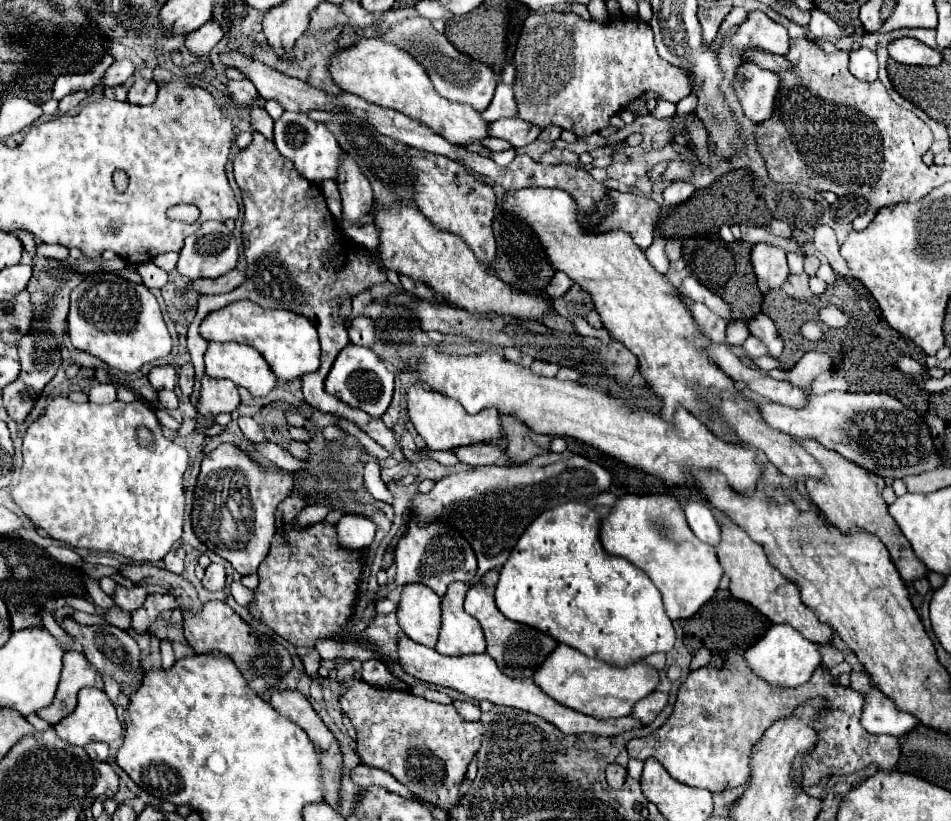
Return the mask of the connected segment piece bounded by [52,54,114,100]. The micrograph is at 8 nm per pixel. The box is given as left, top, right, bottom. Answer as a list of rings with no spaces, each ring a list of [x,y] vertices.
[[[106,54],[88,74],[66,74],[66,76],[58,76],[54,90],[52,90],[52,98],[54,100],[62,100],[68,94],[80,92],[80,90],[90,90],[90,86],[96,86],[96,82],[100,82],[102,74],[106,72],[106,68],[114,62],[114,58],[110,54]]]

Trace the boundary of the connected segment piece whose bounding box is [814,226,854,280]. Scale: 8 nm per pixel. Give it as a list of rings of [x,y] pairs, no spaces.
[[[816,226],[816,234],[814,234],[814,246],[818,248],[818,252],[822,252],[830,266],[846,280],[854,280],[850,268],[846,266],[846,260],[840,256],[840,246],[836,242],[836,234],[830,226]]]

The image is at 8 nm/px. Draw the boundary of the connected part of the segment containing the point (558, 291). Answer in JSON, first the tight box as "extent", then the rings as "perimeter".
{"extent":[546,272,574,298],"perimeter":[[[556,272],[554,278],[552,278],[552,282],[548,284],[546,292],[548,292],[550,298],[560,298],[572,284],[574,284],[574,280],[568,278],[564,272]]]}

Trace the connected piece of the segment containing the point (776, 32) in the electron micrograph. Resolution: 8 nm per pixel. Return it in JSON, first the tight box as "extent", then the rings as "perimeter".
{"extent":[732,10,790,62],"perimeter":[[[760,10],[750,12],[748,20],[742,22],[732,36],[732,52],[736,52],[742,62],[748,62],[746,54],[752,48],[760,48],[764,52],[786,56],[788,44],[790,44],[790,38],[788,38],[786,28],[770,20]]]}

